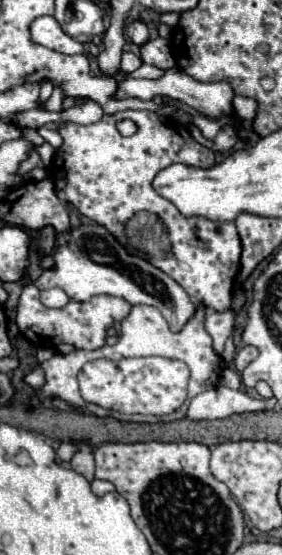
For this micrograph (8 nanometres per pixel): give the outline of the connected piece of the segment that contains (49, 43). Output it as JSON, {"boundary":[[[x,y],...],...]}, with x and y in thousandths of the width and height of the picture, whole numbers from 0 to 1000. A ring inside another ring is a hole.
{"boundary":[[[138,29],[110,43],[110,76],[145,79],[216,97],[287,97],[294,94],[294,79],[238,65],[188,29]]]}

